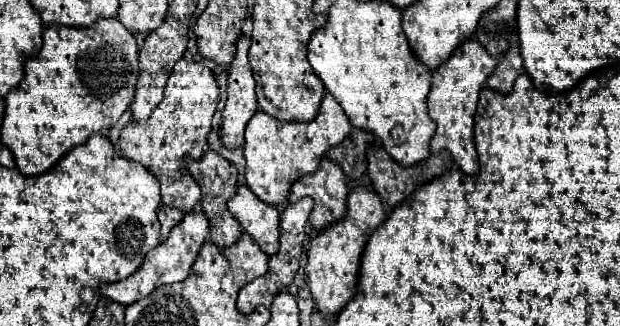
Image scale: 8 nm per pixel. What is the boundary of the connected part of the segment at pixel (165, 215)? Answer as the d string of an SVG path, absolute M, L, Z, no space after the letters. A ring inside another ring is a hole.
M160 206L158 210L158 222L162 226L162 238L166 240L170 234L170 228L176 226L180 220L184 218L184 212L176 210L176 208L168 208L168 206Z

